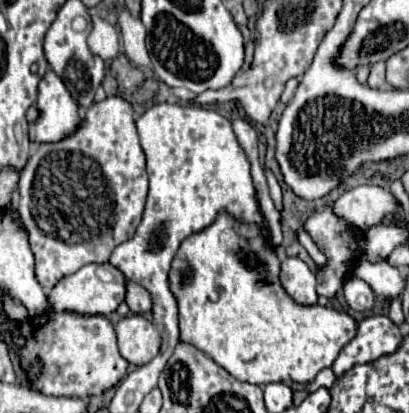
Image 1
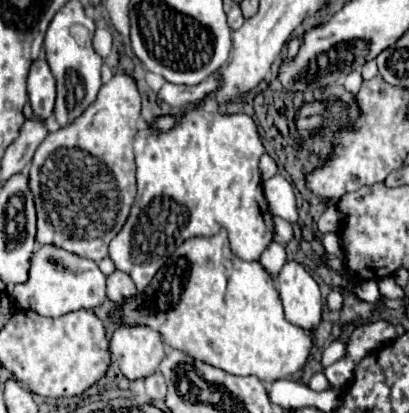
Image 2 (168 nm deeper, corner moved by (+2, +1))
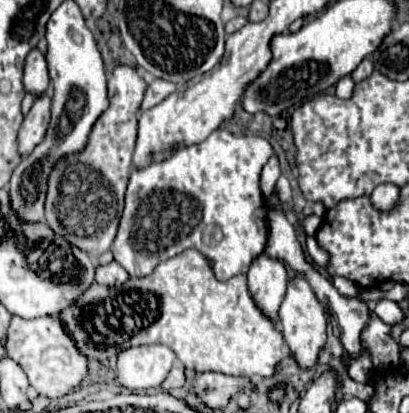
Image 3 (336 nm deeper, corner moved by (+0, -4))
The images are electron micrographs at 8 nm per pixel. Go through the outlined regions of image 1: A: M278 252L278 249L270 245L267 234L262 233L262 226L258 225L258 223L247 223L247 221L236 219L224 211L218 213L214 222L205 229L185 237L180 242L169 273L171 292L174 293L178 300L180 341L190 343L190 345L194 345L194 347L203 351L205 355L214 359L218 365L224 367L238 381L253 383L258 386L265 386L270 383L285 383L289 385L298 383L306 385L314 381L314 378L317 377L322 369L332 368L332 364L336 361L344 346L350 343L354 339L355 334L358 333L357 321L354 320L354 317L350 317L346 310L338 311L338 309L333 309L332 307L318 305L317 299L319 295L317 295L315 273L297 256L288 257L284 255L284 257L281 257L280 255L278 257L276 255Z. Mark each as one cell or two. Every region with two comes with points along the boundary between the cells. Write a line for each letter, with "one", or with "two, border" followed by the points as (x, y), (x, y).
A: two, border (282, 257), (279, 272), (281, 286), (297, 302), (301, 304), (316, 304)

